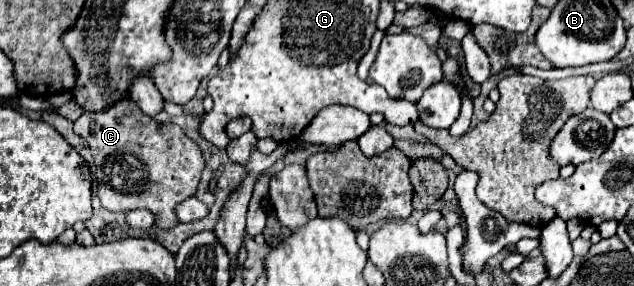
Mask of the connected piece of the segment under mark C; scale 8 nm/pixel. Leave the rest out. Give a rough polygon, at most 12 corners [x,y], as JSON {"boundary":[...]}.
{"boundary":[[130,98],[82,114],[98,198],[148,208],[158,228],[196,194],[206,166],[180,126]]}

